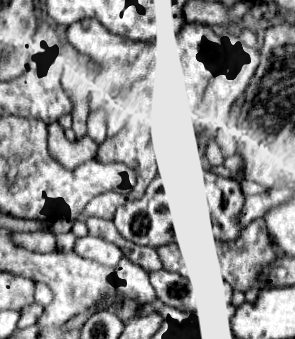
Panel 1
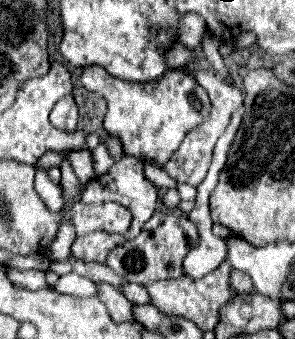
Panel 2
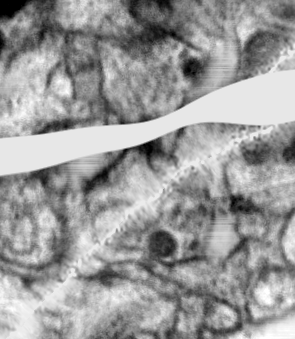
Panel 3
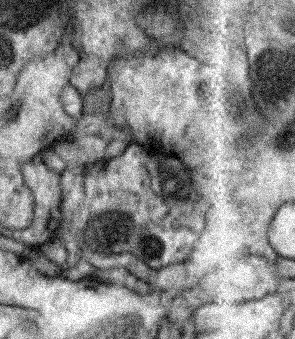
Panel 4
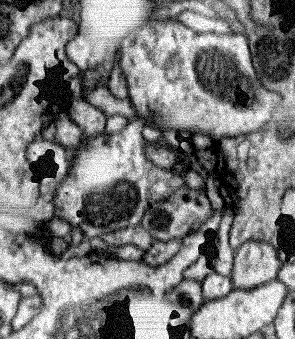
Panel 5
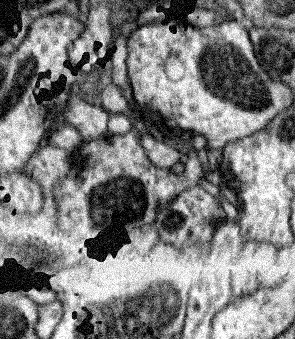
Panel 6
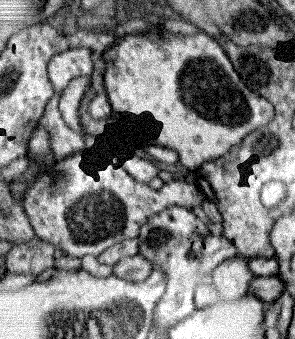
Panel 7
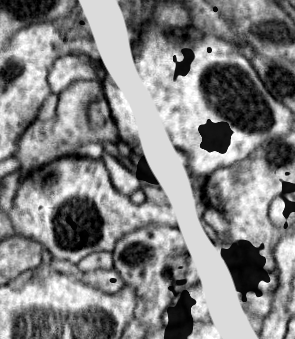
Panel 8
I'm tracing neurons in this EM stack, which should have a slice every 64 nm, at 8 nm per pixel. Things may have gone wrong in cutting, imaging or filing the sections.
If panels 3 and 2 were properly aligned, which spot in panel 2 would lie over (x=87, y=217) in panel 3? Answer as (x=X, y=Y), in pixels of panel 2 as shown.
(x=74, y=214)

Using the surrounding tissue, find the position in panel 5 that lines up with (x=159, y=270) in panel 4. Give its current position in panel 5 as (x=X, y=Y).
(x=166, y=242)

